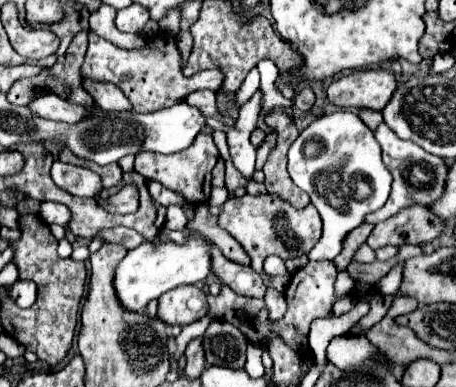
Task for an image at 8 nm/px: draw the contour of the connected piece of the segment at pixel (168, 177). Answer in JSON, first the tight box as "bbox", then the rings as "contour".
{"bbox":[134,132,220,206],"contour":[[[200,132],[194,140],[194,144],[190,148],[186,148],[186,152],[174,152],[174,154],[158,154],[158,152],[140,152],[136,156],[136,164],[134,170],[140,172],[142,176],[146,176],[148,180],[156,180],[162,186],[176,190],[180,194],[184,194],[184,198],[194,204],[200,206],[204,202],[208,202],[210,198],[210,190],[212,190],[212,168],[216,166],[220,158],[220,152],[212,140],[212,134],[208,132]]]}

